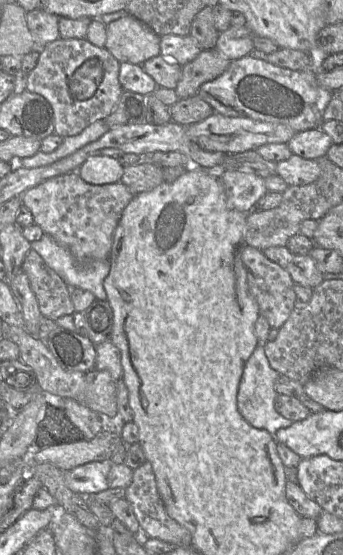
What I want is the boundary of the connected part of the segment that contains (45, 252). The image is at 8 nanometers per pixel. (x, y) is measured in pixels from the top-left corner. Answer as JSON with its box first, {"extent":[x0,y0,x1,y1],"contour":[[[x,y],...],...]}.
{"extent":[31,233,110,300],"contour":[[[44,233],[43,237],[31,242],[35,250],[70,288],[81,288],[94,294],[98,300],[107,300],[104,280],[110,272],[110,261],[96,260],[79,263],[66,247]]]}

